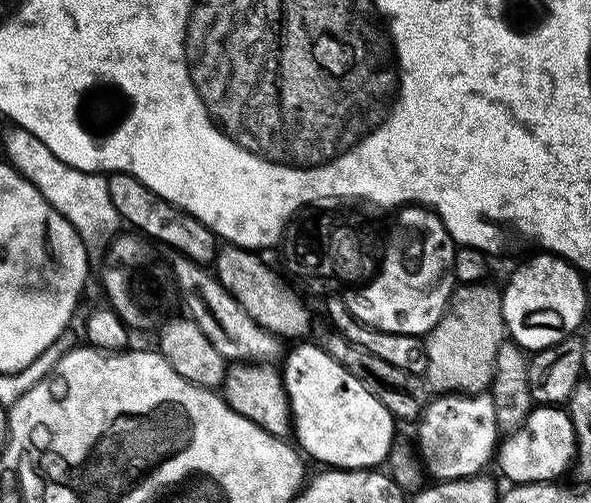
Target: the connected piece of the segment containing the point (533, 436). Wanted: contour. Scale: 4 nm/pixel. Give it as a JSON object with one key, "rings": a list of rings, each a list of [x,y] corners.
{"rings":[[[536,405],[523,421],[523,425],[510,431],[507,438],[499,446],[499,470],[508,478],[508,483],[522,484],[524,482],[554,482],[562,479],[562,474],[568,473],[575,460],[575,433],[566,409],[559,406]]]}

